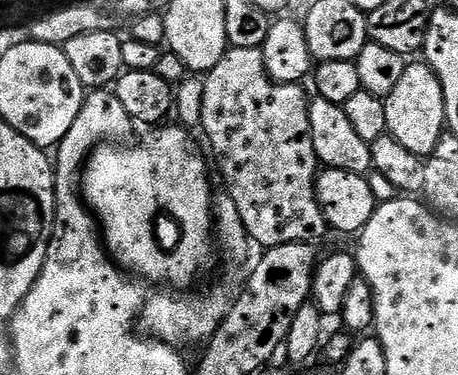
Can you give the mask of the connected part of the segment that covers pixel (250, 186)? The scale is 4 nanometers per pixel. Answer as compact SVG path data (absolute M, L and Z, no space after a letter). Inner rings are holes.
M228 48L227 53L202 78L203 102L199 117L203 120L203 133L219 156L219 169L227 184L226 196L237 203L245 231L252 242L263 245L264 250L281 247L285 243L319 243L329 226L319 206L315 180L321 166L317 151L313 151L313 131L309 127L309 96L302 84L282 85L274 81L263 62L262 49Z

